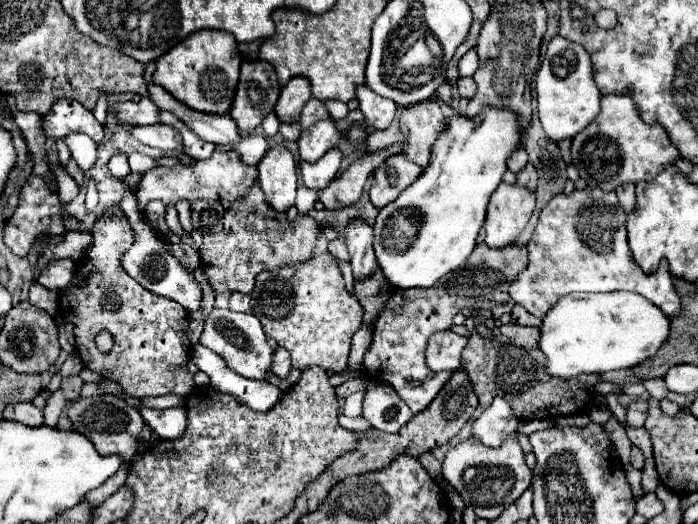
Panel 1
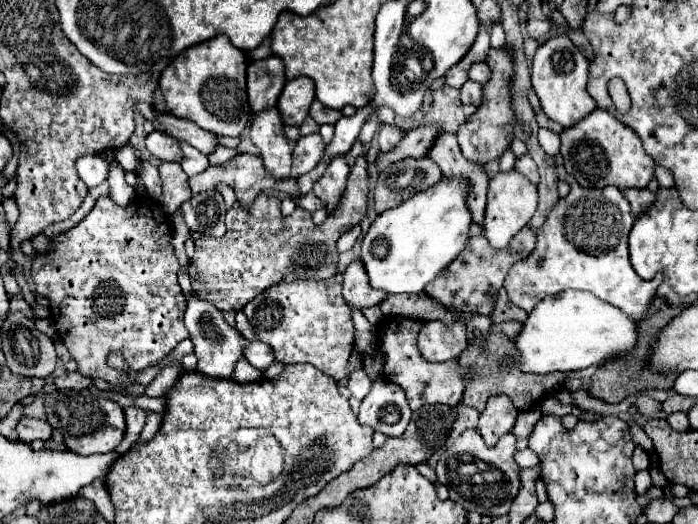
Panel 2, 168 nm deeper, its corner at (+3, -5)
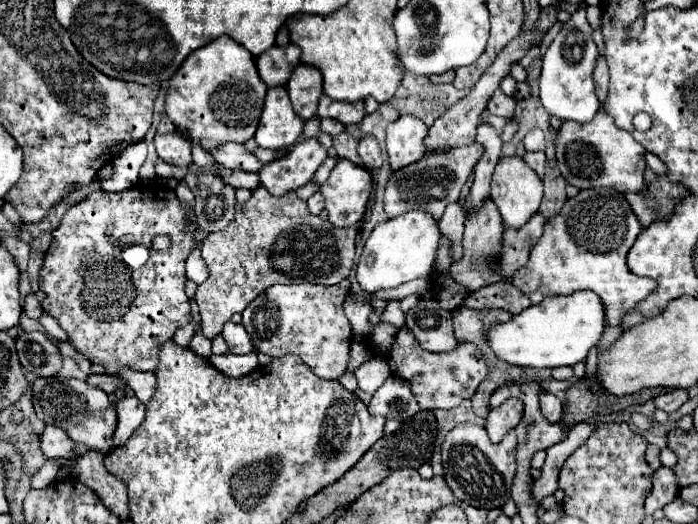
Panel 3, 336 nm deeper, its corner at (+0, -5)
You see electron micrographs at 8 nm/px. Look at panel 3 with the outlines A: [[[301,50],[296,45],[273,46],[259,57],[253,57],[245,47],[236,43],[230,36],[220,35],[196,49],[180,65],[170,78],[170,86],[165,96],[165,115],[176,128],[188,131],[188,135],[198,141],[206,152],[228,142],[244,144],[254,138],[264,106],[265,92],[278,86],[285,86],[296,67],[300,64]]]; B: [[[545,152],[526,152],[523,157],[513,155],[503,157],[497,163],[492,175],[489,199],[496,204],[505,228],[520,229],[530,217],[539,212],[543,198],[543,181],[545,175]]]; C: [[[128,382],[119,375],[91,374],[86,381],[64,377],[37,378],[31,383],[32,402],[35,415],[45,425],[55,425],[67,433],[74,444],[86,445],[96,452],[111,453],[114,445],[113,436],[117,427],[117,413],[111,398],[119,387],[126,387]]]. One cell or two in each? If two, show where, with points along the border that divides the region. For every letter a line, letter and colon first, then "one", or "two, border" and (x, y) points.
A: two, border (255, 57), (256, 72), (267, 88)
B: two, border (523, 157), (523, 160), (540, 178)
C: two, border (85, 382), (100, 388), (110, 396)

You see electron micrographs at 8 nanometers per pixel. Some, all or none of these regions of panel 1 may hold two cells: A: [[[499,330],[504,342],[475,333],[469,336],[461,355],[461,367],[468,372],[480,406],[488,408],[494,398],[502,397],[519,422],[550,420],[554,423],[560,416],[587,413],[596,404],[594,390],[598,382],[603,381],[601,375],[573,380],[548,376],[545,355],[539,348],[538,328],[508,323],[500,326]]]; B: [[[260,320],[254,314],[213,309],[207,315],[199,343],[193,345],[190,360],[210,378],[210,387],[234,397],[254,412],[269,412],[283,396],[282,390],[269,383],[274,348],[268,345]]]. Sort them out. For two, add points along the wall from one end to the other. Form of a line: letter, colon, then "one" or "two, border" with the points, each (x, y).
A: one
B: two, border (198, 343), (213, 350), (237, 373), (259, 382), (268, 382)

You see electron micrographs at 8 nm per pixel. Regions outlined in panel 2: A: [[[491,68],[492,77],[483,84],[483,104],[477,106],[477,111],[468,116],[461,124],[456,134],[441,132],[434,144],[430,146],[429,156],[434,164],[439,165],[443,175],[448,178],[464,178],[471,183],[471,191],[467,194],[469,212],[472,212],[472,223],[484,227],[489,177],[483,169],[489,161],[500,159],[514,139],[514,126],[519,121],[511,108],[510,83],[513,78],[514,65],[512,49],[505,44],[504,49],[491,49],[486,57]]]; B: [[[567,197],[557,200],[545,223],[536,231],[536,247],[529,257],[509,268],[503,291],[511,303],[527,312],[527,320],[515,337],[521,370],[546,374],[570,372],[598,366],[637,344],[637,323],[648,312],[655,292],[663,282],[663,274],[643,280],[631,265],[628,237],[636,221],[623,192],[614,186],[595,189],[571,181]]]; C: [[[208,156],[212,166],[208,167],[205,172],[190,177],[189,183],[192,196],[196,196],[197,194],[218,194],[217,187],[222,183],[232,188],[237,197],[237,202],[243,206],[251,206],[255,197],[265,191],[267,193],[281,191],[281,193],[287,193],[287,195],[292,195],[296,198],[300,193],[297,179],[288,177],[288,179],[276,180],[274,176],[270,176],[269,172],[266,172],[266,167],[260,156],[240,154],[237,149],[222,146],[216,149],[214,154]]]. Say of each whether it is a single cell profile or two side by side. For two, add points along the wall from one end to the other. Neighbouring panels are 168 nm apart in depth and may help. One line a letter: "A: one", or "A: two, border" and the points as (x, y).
A: two, border (456, 134), (456, 141), (463, 155), (468, 160), (482, 166)
B: two, border (527, 313), (545, 296), (577, 288), (592, 292), (635, 321)
C: two, border (240, 154), (223, 163), (212, 164)

